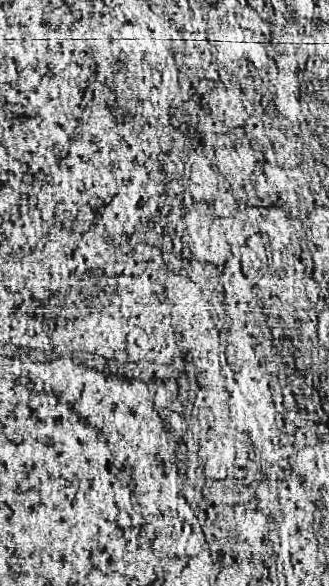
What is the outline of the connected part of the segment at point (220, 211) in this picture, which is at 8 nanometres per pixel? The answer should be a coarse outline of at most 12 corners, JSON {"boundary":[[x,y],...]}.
{"boundary":[[220,192],[214,214],[226,218],[238,208],[232,192]]}

